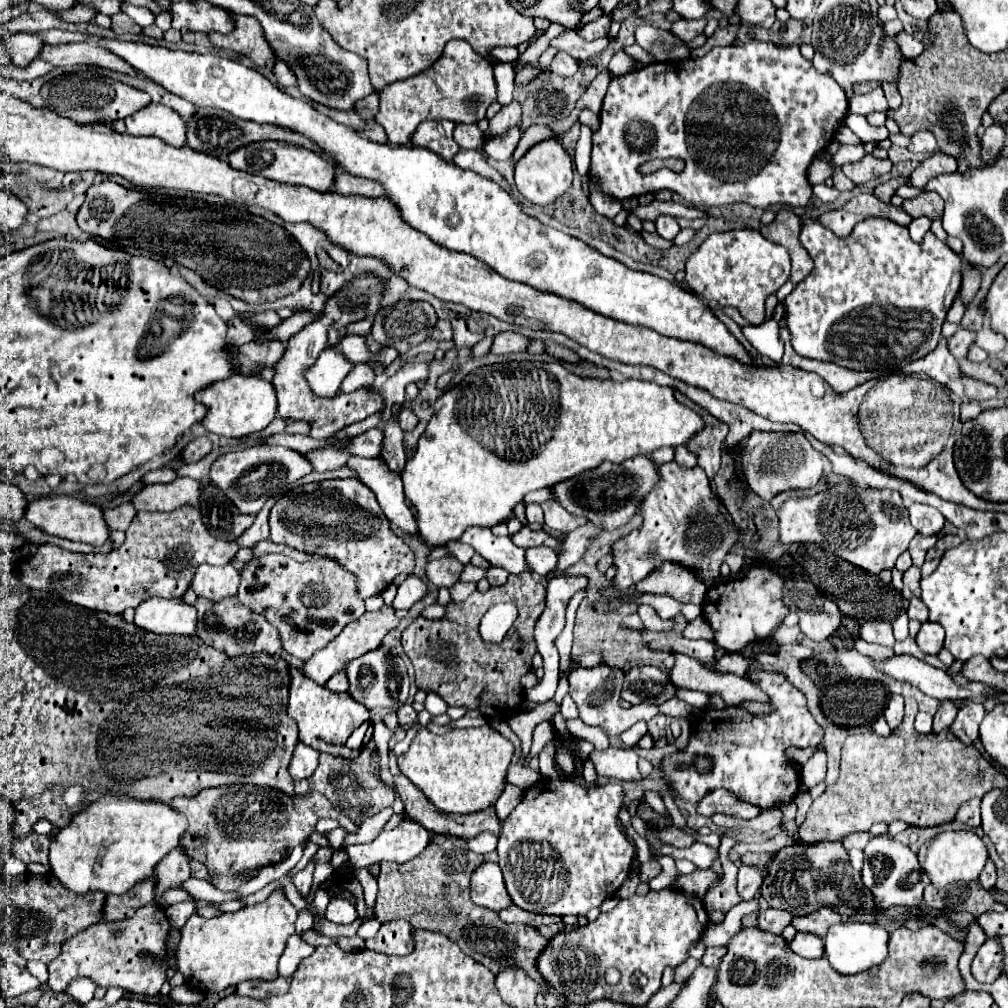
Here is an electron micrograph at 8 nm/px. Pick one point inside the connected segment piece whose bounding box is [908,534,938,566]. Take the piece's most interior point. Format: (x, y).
(920, 545)

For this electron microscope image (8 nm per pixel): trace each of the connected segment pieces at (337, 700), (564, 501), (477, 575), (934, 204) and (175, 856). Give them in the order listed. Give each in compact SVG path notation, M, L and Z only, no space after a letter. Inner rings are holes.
M288 664L288 672L290 672L290 702L288 702L288 716L296 720L298 730L300 730L300 742L318 750L318 752L326 752L332 756L342 756L342 758L352 758L356 756L354 750L348 748L348 738L350 734L368 720L368 710L358 704L356 700L352 700L352 696L348 692L332 692L320 684L316 684L314 680L310 680L308 676L304 676L298 668Z
M634 456L620 464L604 462L594 470L564 480L556 484L556 488L552 488L552 494L568 512L578 516L582 514L604 530L616 530L632 520L644 496L656 486L658 480L660 480L658 466L648 456Z
M466 564L464 570L460 572L460 582L480 582L486 576L486 570L476 568L472 564Z
M920 192L916 198L912 200L904 200L902 206L912 218L920 218L920 216L928 216L930 220L942 218L944 212L944 200L940 200L940 196L936 192Z
M174 848L160 864L156 866L156 898L168 888L178 888L184 880L190 878L190 858L184 848Z

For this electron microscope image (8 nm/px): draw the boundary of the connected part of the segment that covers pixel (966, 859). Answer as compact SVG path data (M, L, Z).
M958 830L958 832L940 832L932 840L920 846L918 860L924 872L930 876L930 882L936 888L944 888L950 882L972 882L982 872L988 852L986 844L980 836L976 836L972 830Z

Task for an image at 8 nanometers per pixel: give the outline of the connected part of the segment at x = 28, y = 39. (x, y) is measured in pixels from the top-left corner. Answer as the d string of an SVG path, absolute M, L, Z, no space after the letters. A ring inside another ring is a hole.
M26 32L14 34L10 40L10 48L8 48L12 62L18 68L30 66L40 56L40 50L42 50L40 40L34 40L34 36L26 34Z

